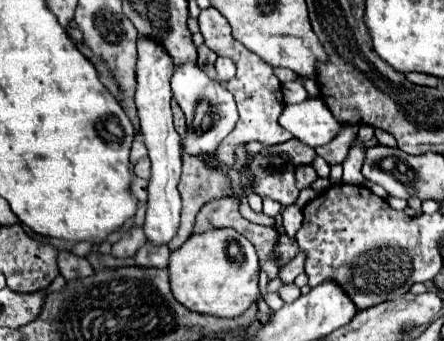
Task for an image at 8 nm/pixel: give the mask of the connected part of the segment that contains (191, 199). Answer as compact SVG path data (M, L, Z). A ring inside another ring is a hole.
M182 151L182 174L178 183L178 191L182 195L182 221L178 237L190 237L194 217L200 207L208 201L231 196L230 188L230 177L206 167L200 157L192 157Z

